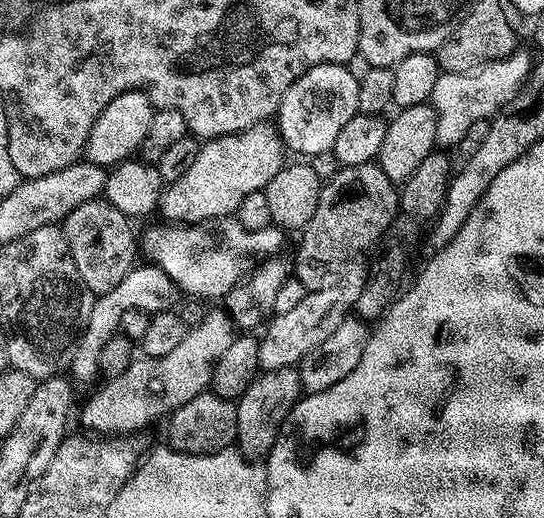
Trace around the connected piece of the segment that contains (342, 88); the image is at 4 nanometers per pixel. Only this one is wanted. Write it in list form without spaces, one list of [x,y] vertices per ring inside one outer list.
[[[317,64],[290,87],[288,94],[284,94],[282,105],[276,113],[276,127],[283,145],[289,151],[291,148],[302,155],[299,157],[311,158],[331,151],[341,128],[357,115],[358,81],[352,78],[347,65]]]

